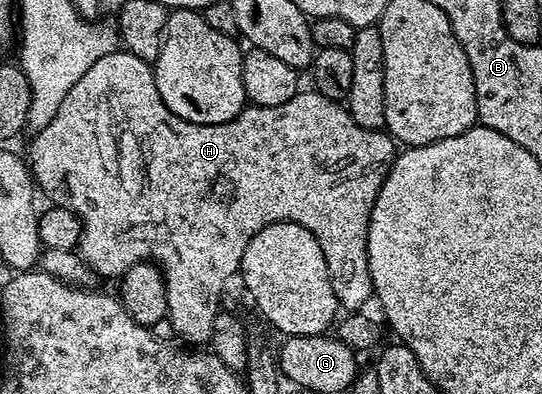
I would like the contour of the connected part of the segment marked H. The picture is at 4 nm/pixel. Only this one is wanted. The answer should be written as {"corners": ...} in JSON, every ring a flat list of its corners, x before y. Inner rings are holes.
{"corners":[[115,50,104,54,104,58,99,58,98,61,90,67,84,78,80,78,80,82,76,82,76,86,72,86,72,90,68,90,68,94,64,98,64,102,60,106,60,110,56,112,56,118,52,118,52,122,48,122,48,126,37,129,33,133,34,141,30,144,30,156,28,155,28,167,31,176,34,177,35,185,47,196,47,201,53,202,59,208,67,208,77,214,82,219,82,236,78,239,77,251,80,253,83,260,86,261,86,265,90,268,91,272,102,276,114,276,114,278,121,278,128,269,137,264,144,264,147,262,153,262,162,269,162,277,166,280,166,293,168,294,168,317,171,322,171,326,174,328,174,336,179,340,187,340,190,344,202,344,205,345,207,341,211,339,213,334,213,326,216,322,216,318,220,313,220,306,218,306,218,299,222,296,222,291,226,288,226,283,230,279,239,275,242,267,242,255,244,250,248,246,248,242,256,235,260,230,264,230,264,226,269,224,275,224,281,220,294,220,298,224,304,226,304,230,308,230,316,238,316,242,320,242,320,250,324,250,324,262,328,262,328,278,332,282,332,290,336,294,338,299,339,309,342,310,362,310,366,304,366,299,371,299,374,287,372,286,372,278,370,277,370,271,368,270,368,257,366,256,366,235,368,234,368,226,370,225,370,215,372,214,372,208,376,202,376,198,380,194,380,186,384,182,386,176,390,172,390,165,394,162,396,155,396,144,393,139,385,131,377,128,365,128,360,126,352,118,350,109,346,107,345,103,329,100,327,96,322,96,319,92,313,90,300,90,292,98,288,98,288,102,284,102,284,106,260,106,255,108,253,106,247,106,243,108,240,114,236,114,236,118,232,118,228,122,220,122,219,124,197,124,196,122,188,122,184,118,180,118,176,114,172,114,172,110,168,110,168,106,164,106,164,102,160,98,160,90,156,90,156,78,154,77,154,69,149,63,140,58,136,58,136,54,127,52,125,50]]}

